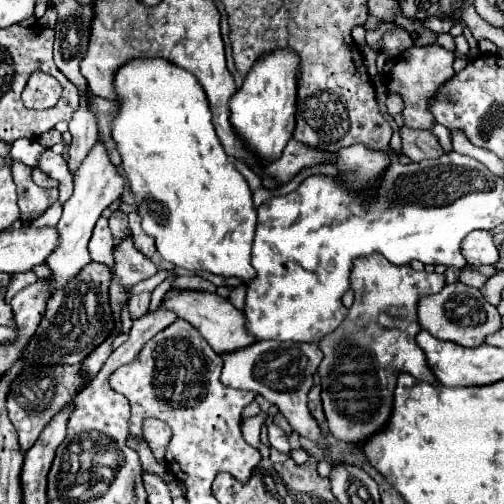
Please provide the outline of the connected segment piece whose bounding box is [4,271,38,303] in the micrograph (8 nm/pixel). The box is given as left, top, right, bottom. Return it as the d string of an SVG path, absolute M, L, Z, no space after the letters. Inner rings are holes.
M32 271L13 275L8 288L4 293L5 301L7 303L10 303L14 295L19 290L21 290L22 288L25 288L28 285L35 283L37 279L38 278Z

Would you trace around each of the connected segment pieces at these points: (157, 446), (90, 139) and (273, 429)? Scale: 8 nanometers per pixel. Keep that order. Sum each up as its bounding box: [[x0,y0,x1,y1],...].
[[143,418,171,454],[69,98,97,170],[269,424,289,454]]

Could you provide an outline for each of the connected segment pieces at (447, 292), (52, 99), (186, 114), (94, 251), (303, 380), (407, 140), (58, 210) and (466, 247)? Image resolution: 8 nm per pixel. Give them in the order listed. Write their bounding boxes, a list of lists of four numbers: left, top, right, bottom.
[[417,282,501,346],[23,72,63,110],[111,58,257,282],[89,218,113,266],[221,340,325,448],[401,126,443,162],[31,202,62,228],[461,230,499,264]]

